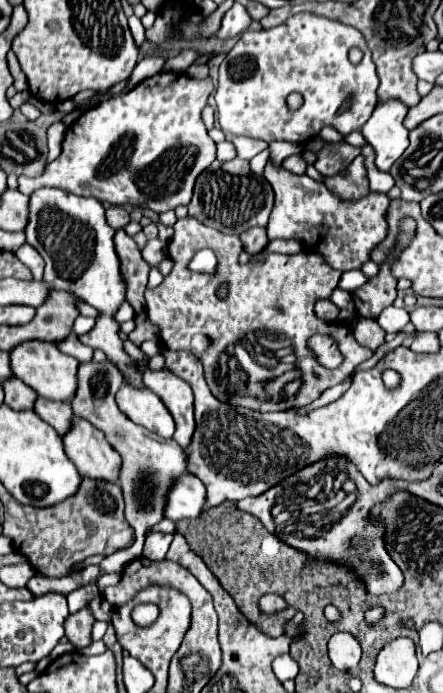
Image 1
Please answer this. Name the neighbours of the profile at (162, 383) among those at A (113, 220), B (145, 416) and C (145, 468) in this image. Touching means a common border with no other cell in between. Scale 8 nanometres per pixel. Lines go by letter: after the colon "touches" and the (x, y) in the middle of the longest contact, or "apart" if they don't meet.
A: apart
B: touches (164, 405)
C: touches (177, 443)

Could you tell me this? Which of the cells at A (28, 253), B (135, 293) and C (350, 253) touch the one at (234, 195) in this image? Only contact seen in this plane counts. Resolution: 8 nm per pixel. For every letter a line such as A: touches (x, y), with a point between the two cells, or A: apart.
A: apart
B: apart
C: touches (273, 198)

